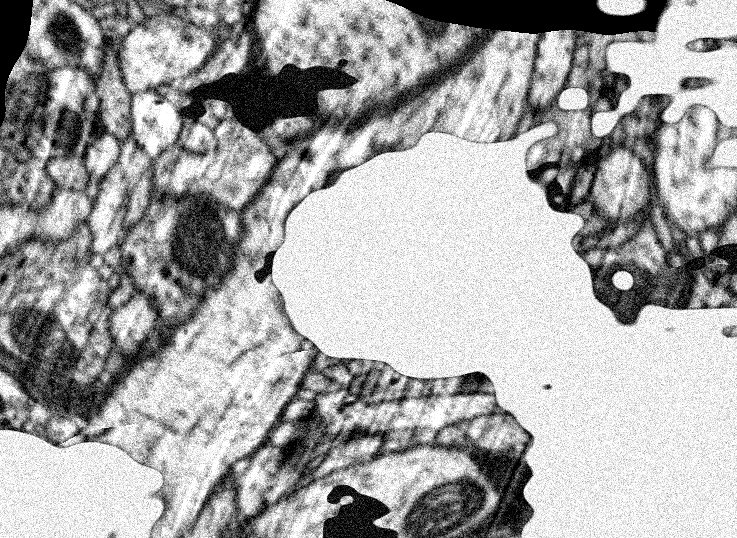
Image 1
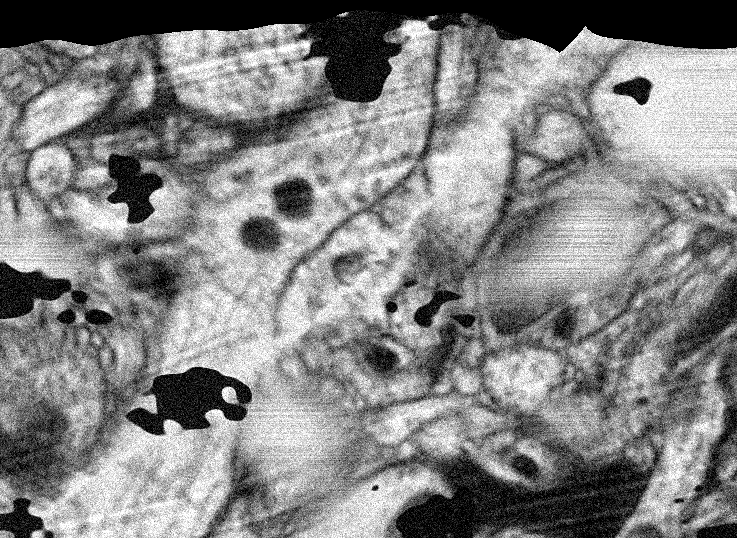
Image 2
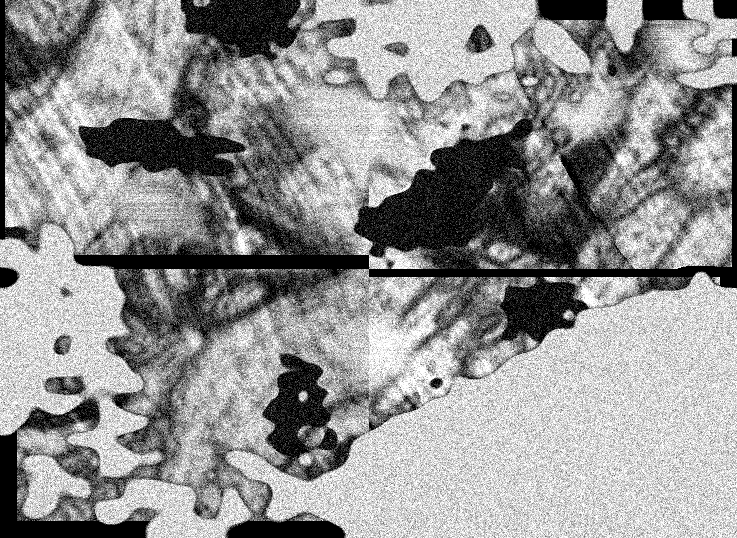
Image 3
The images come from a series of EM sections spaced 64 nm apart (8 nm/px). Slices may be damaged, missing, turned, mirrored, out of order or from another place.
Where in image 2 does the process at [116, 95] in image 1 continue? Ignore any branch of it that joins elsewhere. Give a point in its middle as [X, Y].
[8, 132]

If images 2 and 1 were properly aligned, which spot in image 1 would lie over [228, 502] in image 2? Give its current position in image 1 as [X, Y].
[252, 449]

